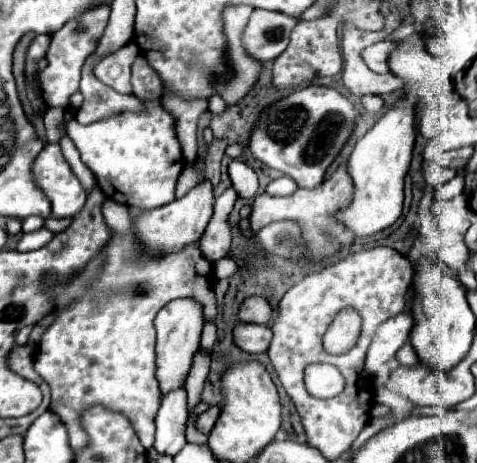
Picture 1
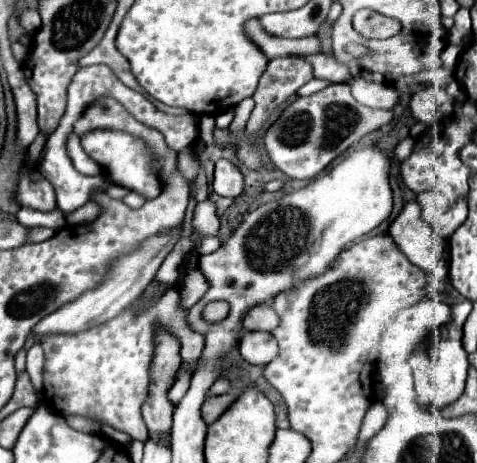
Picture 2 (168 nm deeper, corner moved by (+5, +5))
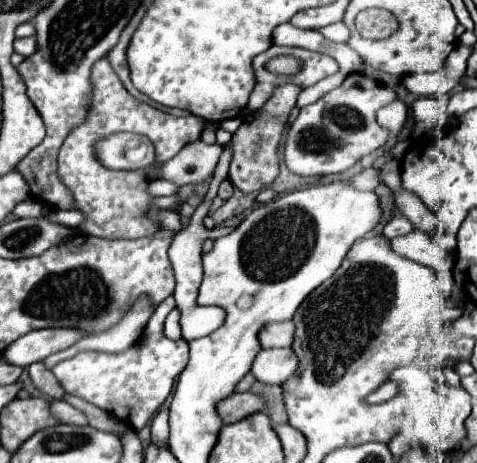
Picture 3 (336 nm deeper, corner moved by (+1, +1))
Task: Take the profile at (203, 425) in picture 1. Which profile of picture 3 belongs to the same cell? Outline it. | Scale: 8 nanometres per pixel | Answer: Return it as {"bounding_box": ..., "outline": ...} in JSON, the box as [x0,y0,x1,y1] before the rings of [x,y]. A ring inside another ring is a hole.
{"bounding_box":[217,392,267,424],"outline":[[[235,392],[217,404],[217,412],[225,424],[239,422],[239,420],[243,420],[255,412],[265,412],[265,410],[267,410],[265,400],[253,392],[245,392],[245,394]]]}

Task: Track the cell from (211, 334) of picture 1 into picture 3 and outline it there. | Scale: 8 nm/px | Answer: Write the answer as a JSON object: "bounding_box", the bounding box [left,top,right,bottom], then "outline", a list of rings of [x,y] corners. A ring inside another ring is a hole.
{"bounding_box":[151,410,169,446],"outline":[[[167,410],[157,412],[151,424],[151,442],[157,446],[167,446],[167,436],[169,436],[169,422],[167,422]]]}

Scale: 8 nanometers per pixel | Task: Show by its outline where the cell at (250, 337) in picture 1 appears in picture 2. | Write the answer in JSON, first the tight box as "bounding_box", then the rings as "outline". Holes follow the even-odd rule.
{"bounding_box":[241,332,277,366],"outline":[[[243,332],[241,356],[255,366],[265,366],[277,356],[277,342],[269,332]]]}

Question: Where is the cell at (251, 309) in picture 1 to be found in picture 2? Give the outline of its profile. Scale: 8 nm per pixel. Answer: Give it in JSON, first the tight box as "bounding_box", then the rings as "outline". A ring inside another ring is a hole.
{"bounding_box":[243,304,279,332],"outline":[[[257,304],[243,318],[243,328],[247,330],[271,332],[277,324],[279,324],[279,316],[271,308],[271,304]]]}

